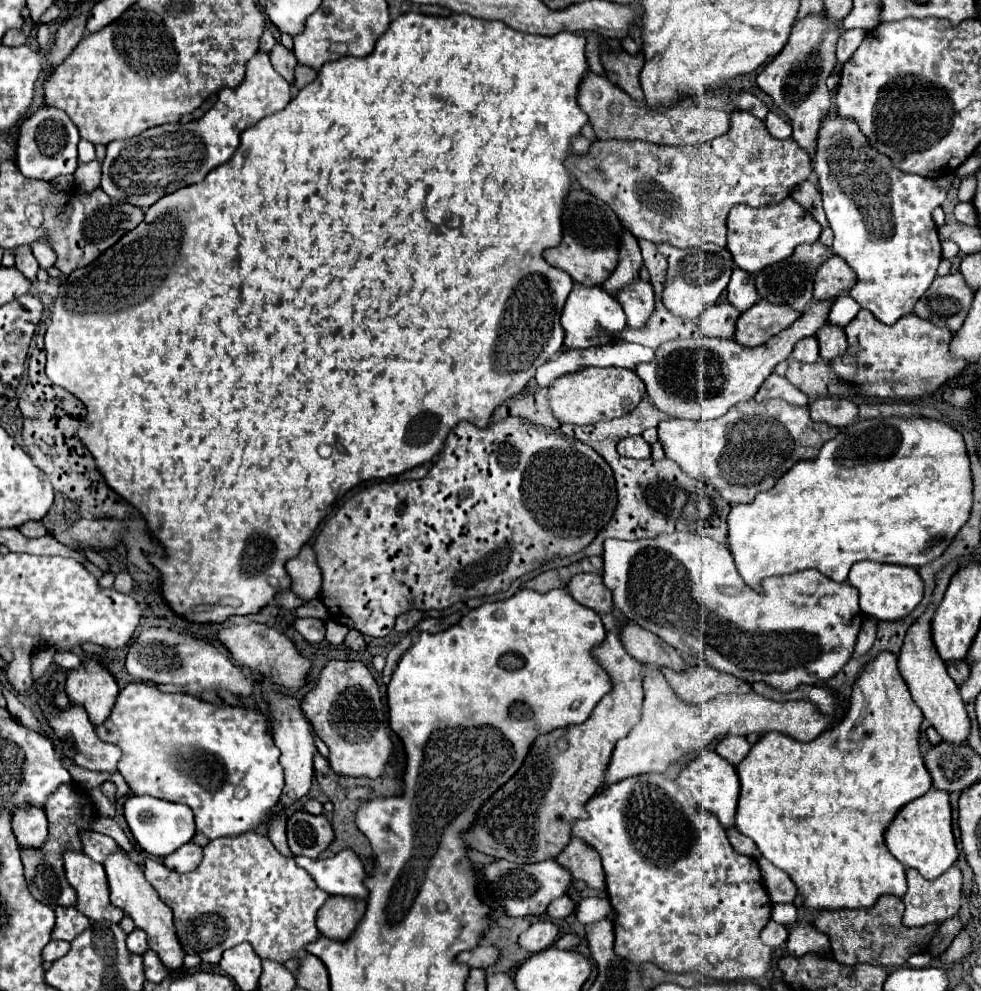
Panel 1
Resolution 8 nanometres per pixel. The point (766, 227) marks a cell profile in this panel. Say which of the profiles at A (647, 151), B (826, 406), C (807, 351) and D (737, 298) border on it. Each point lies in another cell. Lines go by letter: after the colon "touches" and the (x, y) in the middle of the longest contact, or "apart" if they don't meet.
A: touches (752, 207)
B: apart
C: apart
D: touches (744, 270)

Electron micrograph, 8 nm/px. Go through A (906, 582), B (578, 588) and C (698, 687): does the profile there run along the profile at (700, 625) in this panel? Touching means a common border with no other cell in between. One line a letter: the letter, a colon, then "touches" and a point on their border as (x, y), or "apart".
A: touches (857, 597)
B: touches (608, 589)
C: touches (719, 671)

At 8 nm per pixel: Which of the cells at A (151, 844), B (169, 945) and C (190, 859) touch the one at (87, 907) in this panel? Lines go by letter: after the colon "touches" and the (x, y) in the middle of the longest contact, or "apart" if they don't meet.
A: apart
B: touches (109, 891)
C: apart

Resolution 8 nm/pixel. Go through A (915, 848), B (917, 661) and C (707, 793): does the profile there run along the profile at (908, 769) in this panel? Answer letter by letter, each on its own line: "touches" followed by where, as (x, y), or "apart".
A: touches (890, 822)
B: touches (909, 691)
C: touches (738, 795)

